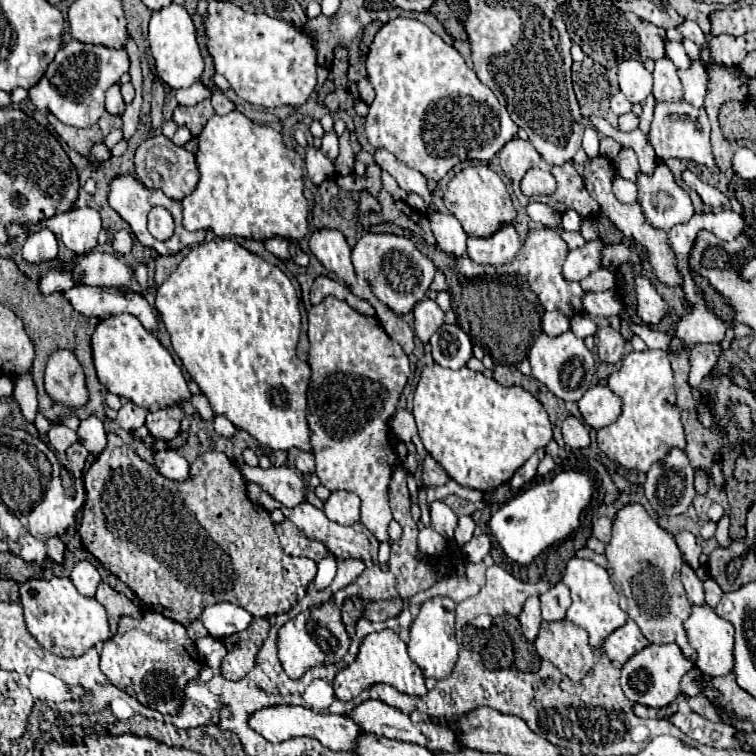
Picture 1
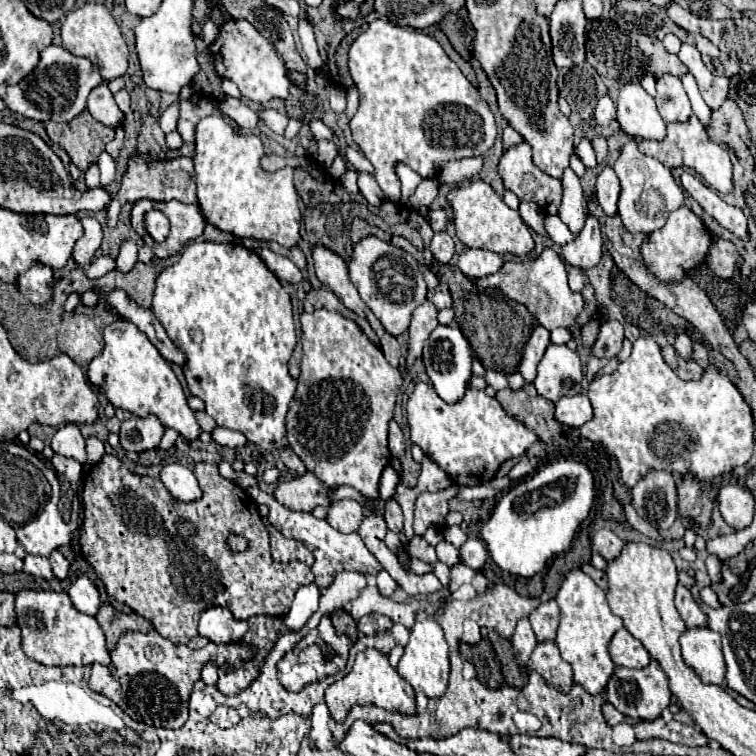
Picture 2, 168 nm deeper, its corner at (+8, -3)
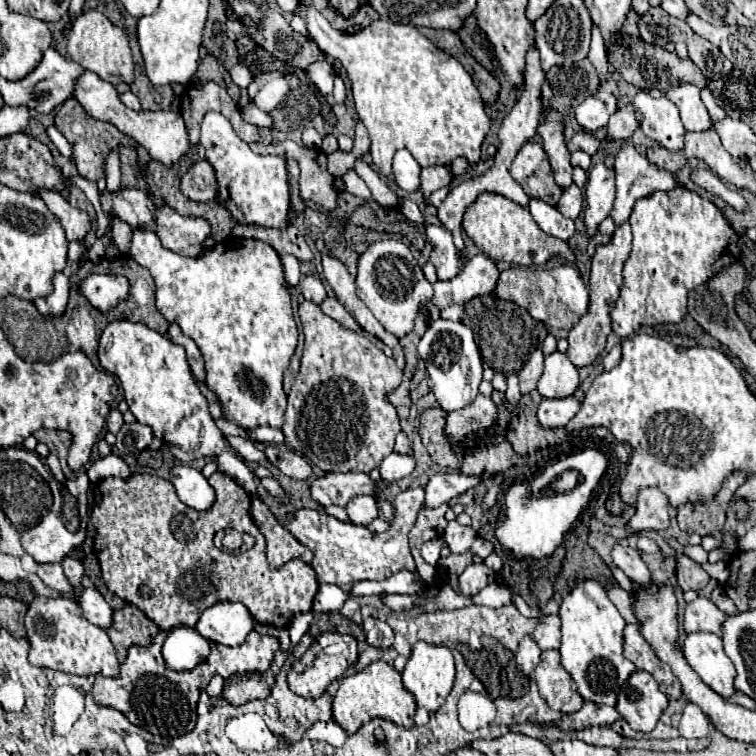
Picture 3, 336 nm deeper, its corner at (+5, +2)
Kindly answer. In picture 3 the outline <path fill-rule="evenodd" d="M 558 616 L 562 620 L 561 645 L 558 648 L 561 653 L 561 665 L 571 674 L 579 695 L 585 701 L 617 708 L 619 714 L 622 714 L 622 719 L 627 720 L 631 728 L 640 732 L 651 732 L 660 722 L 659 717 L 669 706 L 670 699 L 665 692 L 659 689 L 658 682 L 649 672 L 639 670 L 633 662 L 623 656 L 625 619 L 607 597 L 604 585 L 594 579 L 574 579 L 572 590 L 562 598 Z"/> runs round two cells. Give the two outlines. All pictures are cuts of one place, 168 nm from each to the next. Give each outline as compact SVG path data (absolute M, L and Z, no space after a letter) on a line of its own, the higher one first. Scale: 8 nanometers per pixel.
M574 579L572 590L562 598L558 616L562 620L561 665L571 674L579 695L595 704L616 706L621 686L638 668L623 656L625 619L607 597L604 585L594 579Z
M637 669L621 686L614 707L631 728L651 732L660 722L659 717L669 706L669 700L649 672Z

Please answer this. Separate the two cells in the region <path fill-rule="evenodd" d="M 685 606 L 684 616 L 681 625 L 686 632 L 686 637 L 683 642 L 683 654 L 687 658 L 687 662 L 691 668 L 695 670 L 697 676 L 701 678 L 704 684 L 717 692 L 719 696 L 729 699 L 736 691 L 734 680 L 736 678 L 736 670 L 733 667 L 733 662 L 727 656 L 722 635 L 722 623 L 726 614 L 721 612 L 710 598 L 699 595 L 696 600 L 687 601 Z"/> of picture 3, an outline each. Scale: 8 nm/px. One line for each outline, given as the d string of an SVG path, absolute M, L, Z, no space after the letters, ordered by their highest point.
M699 595L696 600L687 602L681 621L686 634L700 631L722 635L722 623L726 614L710 598Z
M700 631L686 635L682 651L691 668L704 684L729 699L736 691L736 670L725 652L722 637Z

